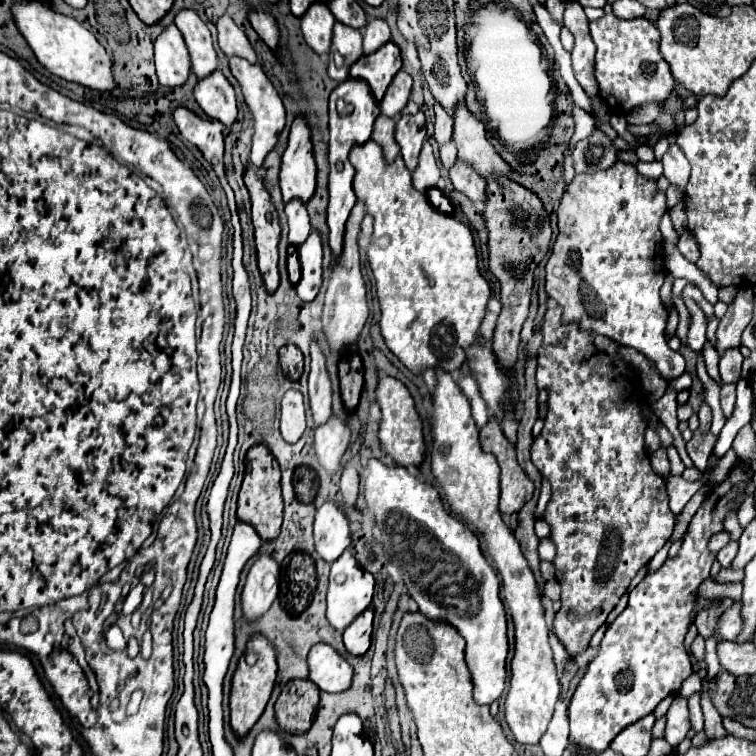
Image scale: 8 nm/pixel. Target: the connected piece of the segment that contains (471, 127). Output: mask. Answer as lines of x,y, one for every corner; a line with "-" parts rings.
458,102
458,108
454,108
452,118
454,118
452,140
458,146
458,158
470,162
486,180
490,180
494,172
508,176
510,174
508,164
496,154
494,146
486,138
484,124
478,118
474,118
474,114
468,110
464,102

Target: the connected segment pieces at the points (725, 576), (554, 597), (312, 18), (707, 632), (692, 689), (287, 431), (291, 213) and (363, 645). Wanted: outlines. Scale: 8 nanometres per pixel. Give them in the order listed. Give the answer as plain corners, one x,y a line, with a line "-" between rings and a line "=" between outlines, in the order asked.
722,568
716,578
719,583
727,583
727,582
742,582
744,578
744,570
742,569
732,569
730,568
=
555,578
546,581
543,589
543,594
546,598
550,599
552,602
560,600
561,597
560,583
=
312,4
312,8
302,16
304,40
316,54
330,52
334,22
336,20
326,4
=
725,597
722,600
722,604
720,606
716,606
716,608
708,608
706,612
702,610
700,612
700,616
696,618
696,628
698,630
698,634
704,638
704,640
708,640
710,636
713,635
716,625
718,624
718,616
722,616
722,612
724,612
724,608
730,608
730,604
734,604
734,600
=
692,674
690,678
686,678
684,682
682,682
682,688
680,688
680,696
684,696
684,698
690,698
692,694
696,694
696,692
700,692
700,686
702,686
702,680
700,680
700,676
698,674
=
290,388
282,398
282,414
280,414
280,432
286,442
298,442
306,430
306,414
302,392
=
290,200
286,204
286,216
288,216
288,224
290,224
288,240
290,240
290,244
300,246
312,230
304,202
302,200
=
374,606
366,608
368,612
362,612
358,620
354,620
346,630
344,630
344,644
350,654
366,654
372,642
372,618
374,618

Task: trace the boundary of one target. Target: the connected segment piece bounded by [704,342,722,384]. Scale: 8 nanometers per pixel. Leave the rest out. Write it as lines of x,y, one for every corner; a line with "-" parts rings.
706,342
706,346
704,346
704,364
706,364
706,370
708,370
708,374
710,374
710,378
716,382
716,384
722,384
722,380
720,380
720,374
718,374
718,352

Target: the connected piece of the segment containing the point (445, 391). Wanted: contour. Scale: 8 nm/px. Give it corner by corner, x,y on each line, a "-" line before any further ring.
436,372
436,394
432,398
432,474
440,482
446,500
460,518
482,532
490,558
502,578
502,590
510,616
516,628
516,652
512,658
512,678
506,696
506,722
520,744
538,744
554,714
554,706
560,694
558,674
552,662
552,648
548,644
548,626
544,620
544,608
536,588
534,574
520,552
520,546
510,528
504,526
498,512
500,496
500,468
494,456
482,452
478,440
478,428
470,414
470,402
460,392
450,374

